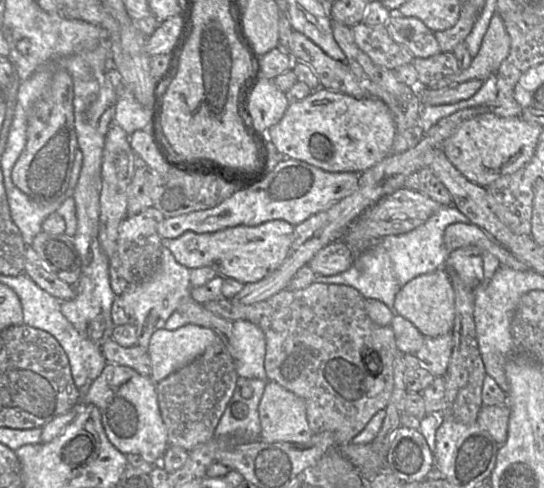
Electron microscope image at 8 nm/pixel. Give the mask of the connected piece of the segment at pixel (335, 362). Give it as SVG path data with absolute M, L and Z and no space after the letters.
M312 283L301 290L282 290L250 305L219 299L204 303L210 312L232 322L247 320L261 328L266 339L264 368L269 381L302 398L306 417L314 434L334 432L339 444L352 442L370 419L388 405L394 387L394 361L398 348L392 327L372 322L365 309L366 299L353 287Z

